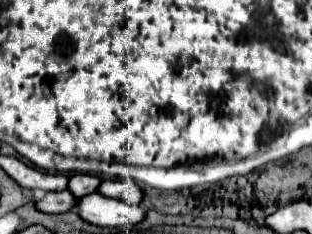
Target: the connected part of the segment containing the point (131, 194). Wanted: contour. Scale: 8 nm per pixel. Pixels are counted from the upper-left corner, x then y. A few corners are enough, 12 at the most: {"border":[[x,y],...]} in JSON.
{"border":[[107,179],[99,193],[139,205],[143,191],[133,179]]}

